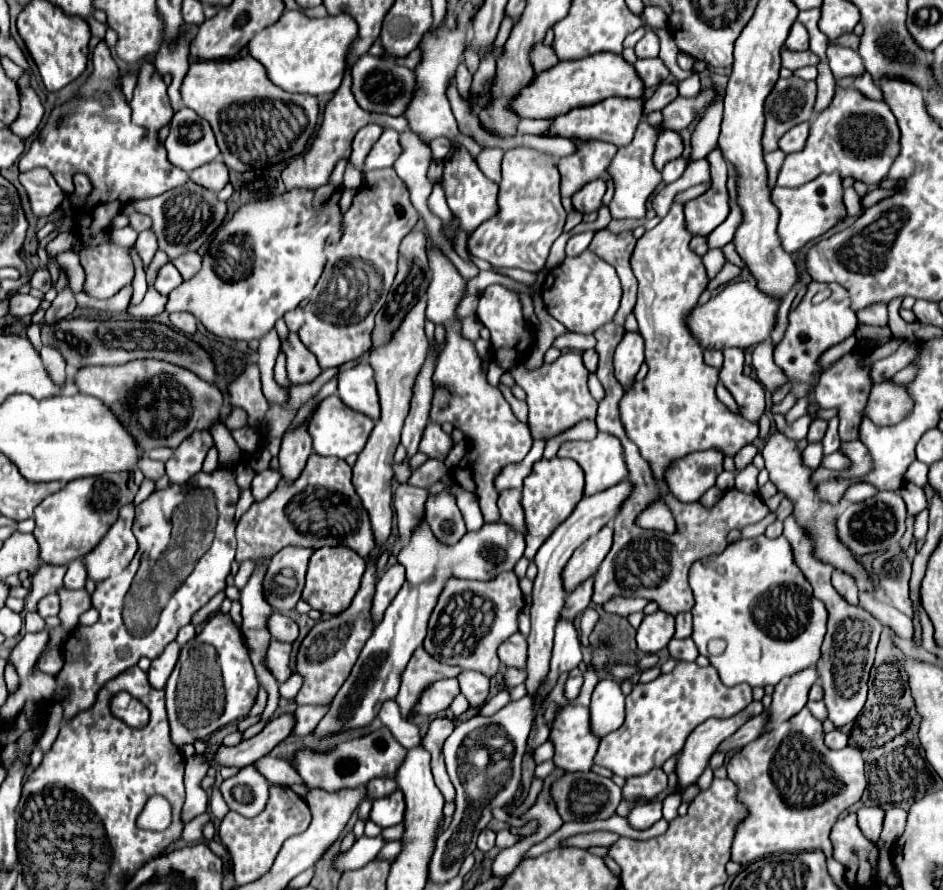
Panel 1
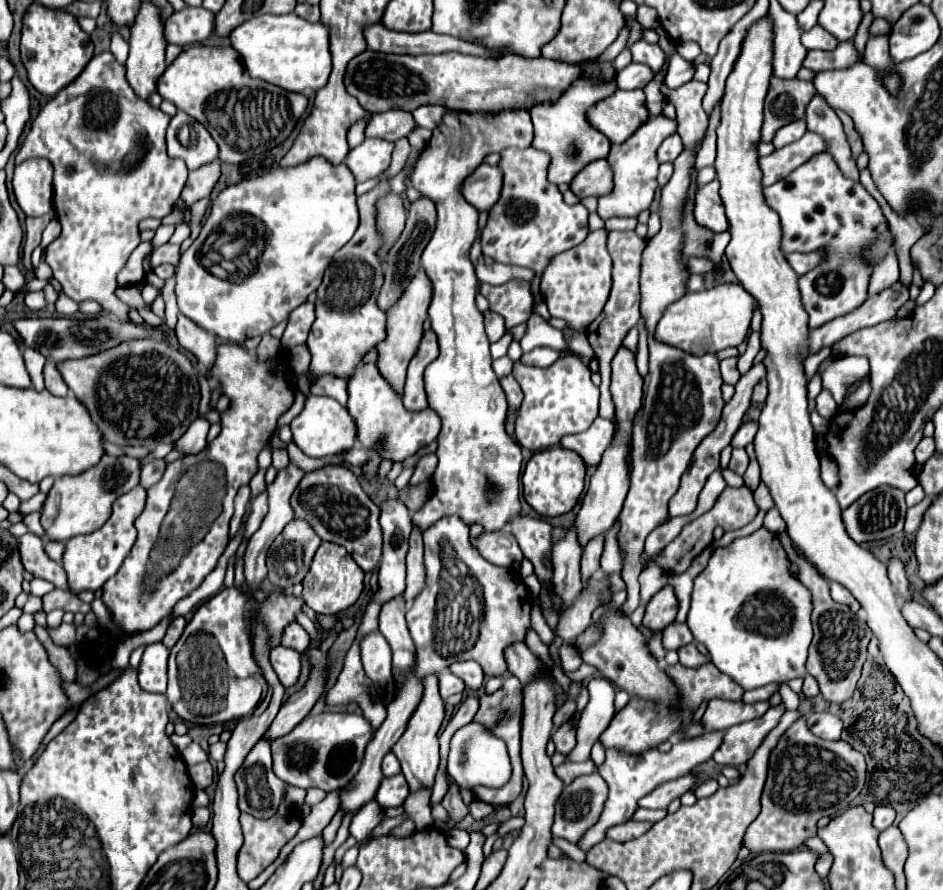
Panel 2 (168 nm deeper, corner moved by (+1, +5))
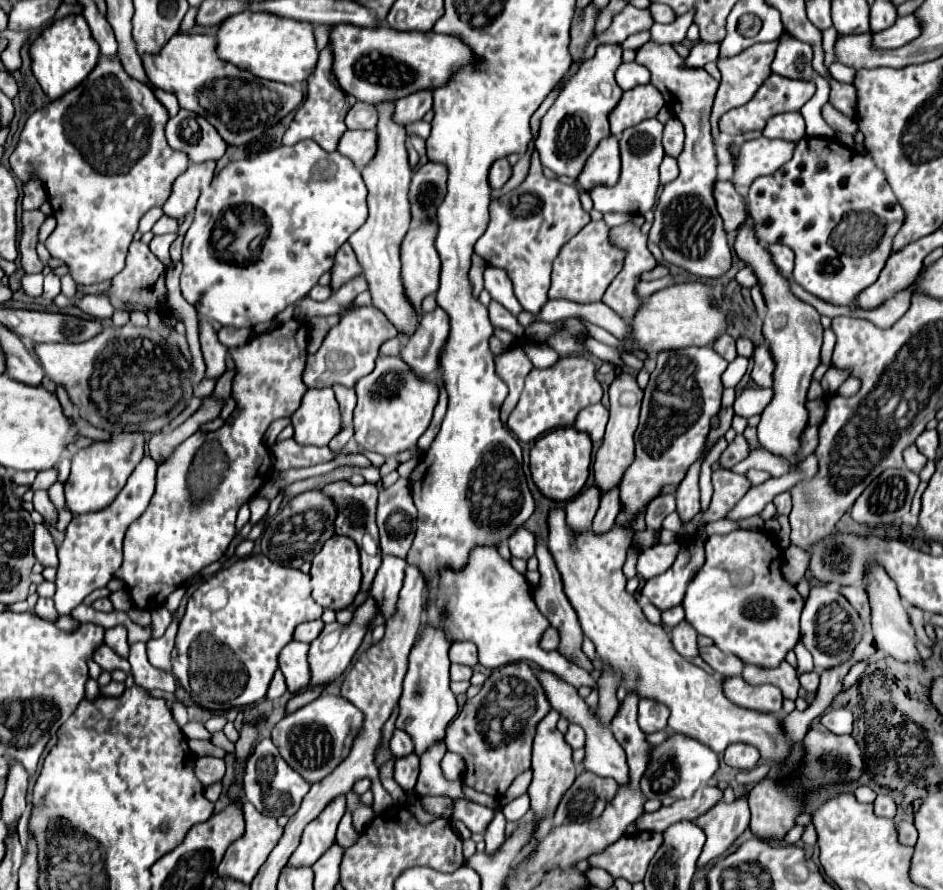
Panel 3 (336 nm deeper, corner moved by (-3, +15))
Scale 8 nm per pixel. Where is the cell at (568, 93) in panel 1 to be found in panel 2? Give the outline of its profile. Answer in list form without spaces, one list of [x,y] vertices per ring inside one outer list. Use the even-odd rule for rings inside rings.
[[[365,49],[357,57],[353,57],[347,65],[345,71],[345,87],[347,93],[353,95],[365,111],[381,113],[389,109],[403,109],[403,111],[415,111],[421,105],[433,103],[433,105],[443,105],[455,111],[501,111],[501,109],[521,109],[521,107],[531,107],[533,103],[541,103],[547,99],[557,99],[575,79],[581,75],[593,75],[593,77],[603,77],[609,79],[615,75],[613,63],[581,63],[581,65],[569,65],[569,63],[559,63],[551,61],[545,57],[537,59],[525,59],[517,55],[505,55],[501,59],[493,57],[471,57],[471,55],[461,55],[455,51],[447,53],[437,53],[437,55],[395,55],[395,53],[381,53],[381,51],[371,51]]]

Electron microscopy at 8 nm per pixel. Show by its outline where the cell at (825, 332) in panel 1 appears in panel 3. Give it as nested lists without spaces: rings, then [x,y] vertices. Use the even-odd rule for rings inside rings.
[[[803,137],[787,165],[769,177],[753,181],[747,193],[747,207],[765,243],[783,243],[795,251],[793,281],[831,305],[851,305],[863,289],[877,281],[891,255],[891,241],[903,221],[895,193],[885,175],[873,165],[873,159],[827,137]]]

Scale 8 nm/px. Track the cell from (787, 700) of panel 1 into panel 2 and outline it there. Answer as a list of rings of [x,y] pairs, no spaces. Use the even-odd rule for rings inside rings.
[[[779,705],[775,709],[769,709],[761,719],[741,723],[741,725],[727,729],[725,739],[723,739],[721,747],[715,751],[713,759],[719,765],[733,765],[733,767],[745,765],[747,759],[761,745],[765,735],[779,723],[783,713],[785,713],[785,709],[783,709],[783,705]]]

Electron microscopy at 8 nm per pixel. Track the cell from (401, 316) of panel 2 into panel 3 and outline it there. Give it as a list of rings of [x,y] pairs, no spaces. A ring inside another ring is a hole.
[[[431,221],[421,223],[417,229],[411,229],[401,245],[403,261],[403,287],[411,307],[421,313],[421,301],[429,295],[435,295],[439,289],[441,261],[433,245],[437,235],[437,225]]]

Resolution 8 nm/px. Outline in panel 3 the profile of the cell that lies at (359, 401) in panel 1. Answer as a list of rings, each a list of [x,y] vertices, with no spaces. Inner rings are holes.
[[[387,355],[377,357],[375,369],[355,383],[355,391],[357,391],[357,407],[355,407],[355,415],[353,415],[355,441],[365,451],[375,451],[383,457],[399,455],[417,445],[419,437],[427,431],[427,427],[431,423],[433,409],[435,409],[437,397],[439,397],[437,385],[431,379],[417,379],[415,373],[411,373],[411,369],[403,363],[401,357],[387,357]]]

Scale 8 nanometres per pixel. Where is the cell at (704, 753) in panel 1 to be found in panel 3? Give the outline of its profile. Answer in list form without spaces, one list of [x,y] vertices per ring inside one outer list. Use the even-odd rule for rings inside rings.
[[[723,677],[723,693],[725,697],[745,709],[761,711],[761,713],[781,713],[783,695],[773,685],[747,685],[741,677]]]

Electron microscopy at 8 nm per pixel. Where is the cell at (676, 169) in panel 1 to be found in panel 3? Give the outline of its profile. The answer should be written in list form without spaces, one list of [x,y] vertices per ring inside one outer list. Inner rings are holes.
[[[665,155],[663,163],[661,163],[661,183],[665,185],[665,183],[673,181],[677,175],[679,175],[679,171],[677,171],[677,161],[675,161],[673,157],[667,157],[667,155]]]

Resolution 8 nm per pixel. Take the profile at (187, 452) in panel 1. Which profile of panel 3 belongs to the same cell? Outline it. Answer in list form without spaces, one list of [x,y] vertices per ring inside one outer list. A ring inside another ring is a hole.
[[[227,371],[227,373],[223,373],[219,377],[219,381],[217,381],[211,397],[215,397],[215,399],[229,399],[231,397],[231,379],[233,379],[233,373],[235,371]]]

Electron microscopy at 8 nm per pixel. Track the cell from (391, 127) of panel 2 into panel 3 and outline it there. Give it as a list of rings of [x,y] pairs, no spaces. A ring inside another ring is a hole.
[[[421,91],[421,93],[411,93],[409,97],[397,99],[395,101],[395,111],[393,111],[393,121],[407,127],[409,123],[415,123],[425,117],[425,113],[433,107],[433,93],[431,91]]]

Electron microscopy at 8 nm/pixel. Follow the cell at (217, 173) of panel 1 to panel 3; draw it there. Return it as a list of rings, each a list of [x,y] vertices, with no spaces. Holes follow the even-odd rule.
[[[203,161],[203,163],[191,163],[183,175],[179,175],[173,183],[171,197],[163,205],[165,215],[181,219],[191,209],[195,209],[199,193],[203,187],[211,185],[215,175],[215,163]]]

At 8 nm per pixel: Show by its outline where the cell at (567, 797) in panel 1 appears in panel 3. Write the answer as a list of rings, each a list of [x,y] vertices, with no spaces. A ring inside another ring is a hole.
[[[589,771],[581,773],[575,783],[565,791],[553,823],[583,823],[599,817],[609,803],[609,797],[615,795],[617,787],[617,781],[613,781],[611,777],[599,777]]]

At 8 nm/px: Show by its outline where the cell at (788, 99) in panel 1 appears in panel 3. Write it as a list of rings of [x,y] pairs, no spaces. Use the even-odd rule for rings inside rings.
[[[771,73],[747,105],[731,109],[729,113],[725,113],[725,117],[721,117],[721,131],[727,135],[733,135],[733,137],[739,137],[747,131],[761,131],[771,117],[775,117],[779,113],[787,113],[787,111],[799,111],[815,95],[815,89],[817,89],[815,81],[787,79],[777,73]]]

